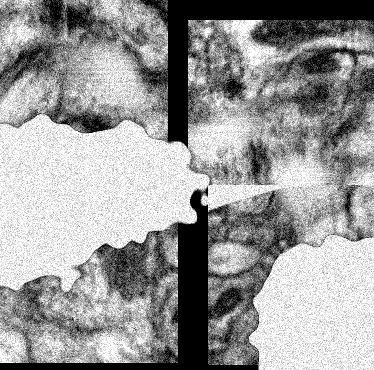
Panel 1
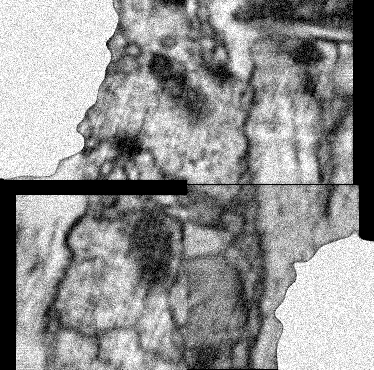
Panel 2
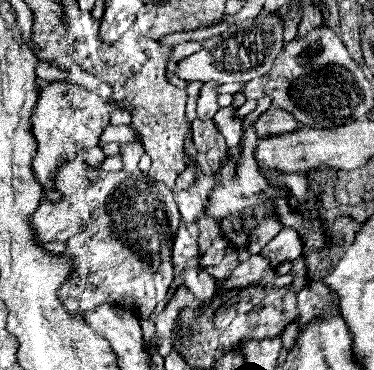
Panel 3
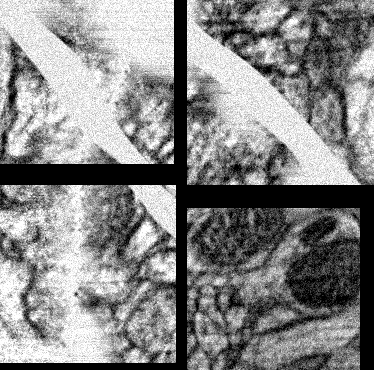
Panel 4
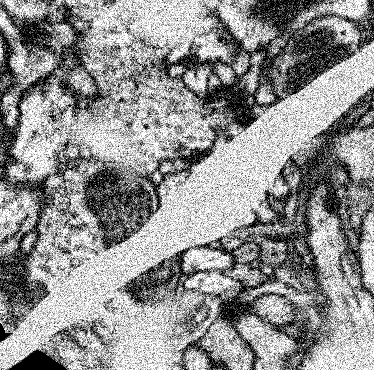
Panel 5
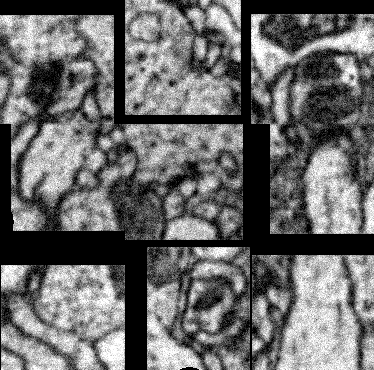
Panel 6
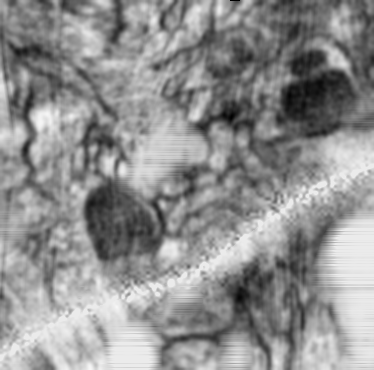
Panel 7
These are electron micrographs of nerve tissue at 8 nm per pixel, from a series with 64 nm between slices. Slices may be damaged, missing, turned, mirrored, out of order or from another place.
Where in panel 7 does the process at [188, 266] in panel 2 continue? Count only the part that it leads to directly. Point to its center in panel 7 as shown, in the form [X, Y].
[199, 309]

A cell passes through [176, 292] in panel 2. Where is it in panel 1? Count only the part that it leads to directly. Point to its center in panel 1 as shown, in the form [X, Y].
[173, 279]

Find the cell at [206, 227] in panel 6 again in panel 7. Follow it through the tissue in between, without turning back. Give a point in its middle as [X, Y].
[173, 252]

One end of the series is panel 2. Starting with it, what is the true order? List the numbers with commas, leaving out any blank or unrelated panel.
2, 1, 6, 5, 7, 3, 4

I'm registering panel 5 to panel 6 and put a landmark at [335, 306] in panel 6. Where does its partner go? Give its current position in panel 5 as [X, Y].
[364, 314]

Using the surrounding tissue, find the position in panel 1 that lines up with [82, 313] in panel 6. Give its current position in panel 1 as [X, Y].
[76, 301]

